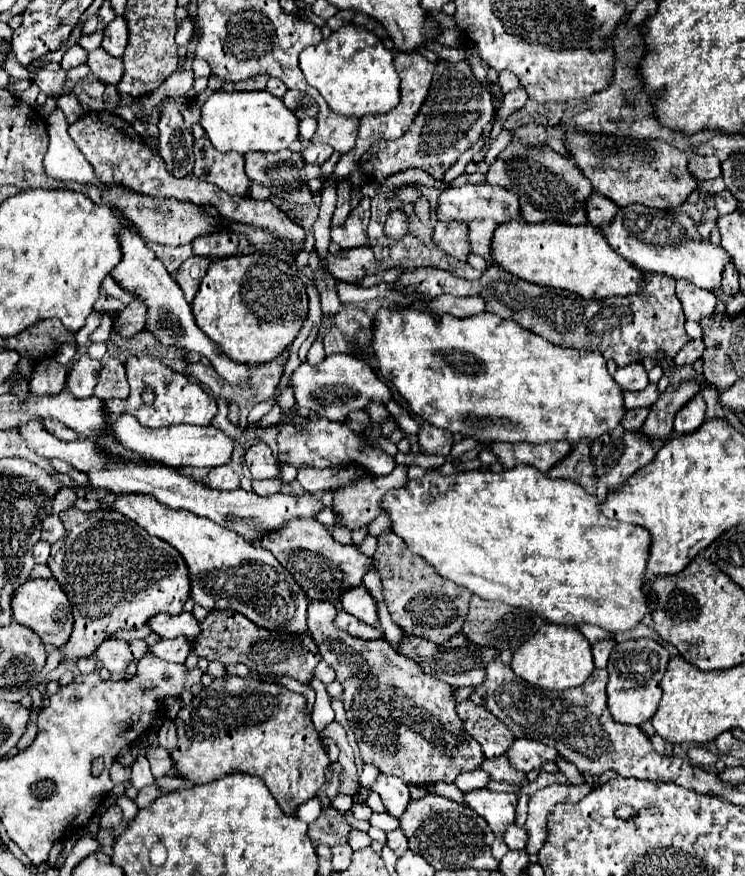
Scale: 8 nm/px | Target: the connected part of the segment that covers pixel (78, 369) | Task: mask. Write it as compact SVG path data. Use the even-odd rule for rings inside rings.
M82 354L74 364L68 374L68 384L66 388L76 396L76 398L88 398L94 394L94 386L98 380L102 364L98 360L88 358L88 354Z

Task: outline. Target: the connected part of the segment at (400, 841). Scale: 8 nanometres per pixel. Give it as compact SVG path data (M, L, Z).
M394 830L394 832L386 834L386 836L388 836L388 846L392 848L392 852L396 856L402 856L408 850L408 842L406 842L406 836L404 836L402 830Z

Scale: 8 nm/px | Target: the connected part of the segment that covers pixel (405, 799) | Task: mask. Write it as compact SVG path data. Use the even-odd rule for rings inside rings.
M380 774L378 782L372 786L372 790L380 794L382 804L386 806L386 812L392 814L394 818L400 818L400 814L404 814L404 810L408 808L410 790L400 778Z

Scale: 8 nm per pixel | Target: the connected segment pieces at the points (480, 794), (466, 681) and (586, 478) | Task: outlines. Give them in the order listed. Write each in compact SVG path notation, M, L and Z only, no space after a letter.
M478 788L468 792L464 802L492 828L496 836L496 842L492 844L492 856L496 860L502 860L502 856L508 852L508 846L504 846L504 830L516 820L516 794L498 794L490 792L488 788Z
M458 634L456 638L450 638L444 644L432 644L428 640L408 636L400 644L400 652L410 656L410 658L414 658L426 674L432 674L434 678L444 680L444 682L448 682L454 688L480 686L480 682L484 682L484 670L486 670L488 662L496 660L496 656L498 656L496 648L472 646L472 642L468 642L468 638L464 638L464 634Z
M580 442L572 446L570 454L548 470L550 478L564 478L584 486L590 494L596 494L596 474L590 458L590 442Z

